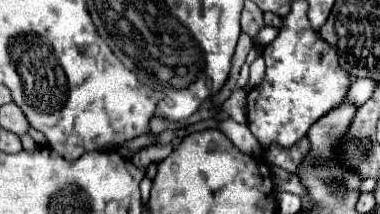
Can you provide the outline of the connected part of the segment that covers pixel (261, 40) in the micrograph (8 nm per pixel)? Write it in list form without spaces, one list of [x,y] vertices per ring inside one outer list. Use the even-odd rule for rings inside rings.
[[[264,26],[257,34],[255,47],[261,48],[270,44],[270,42],[272,42],[272,40],[274,40],[274,38],[276,38],[277,35],[277,28],[272,26]]]

